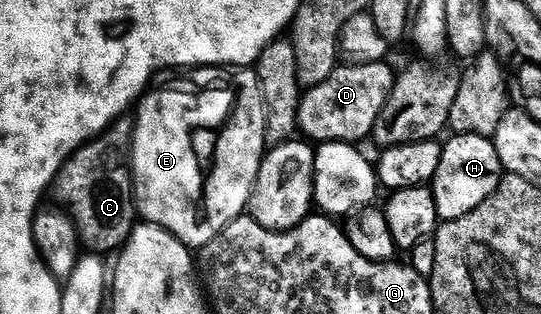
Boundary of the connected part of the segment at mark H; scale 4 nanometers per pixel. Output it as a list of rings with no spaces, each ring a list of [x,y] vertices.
[[[453,135],[450,138],[450,143],[447,142],[442,146],[441,149],[441,160],[439,161],[439,169],[437,170],[437,176],[431,180],[431,190],[433,196],[435,197],[435,201],[437,202],[437,213],[438,216],[442,220],[448,221],[450,219],[458,219],[459,217],[463,217],[467,213],[471,213],[479,206],[483,201],[487,201],[491,196],[496,195],[497,187],[500,186],[501,180],[503,178],[503,168],[501,162],[499,161],[499,153],[495,149],[495,145],[493,144],[492,138],[483,136],[483,135]]]

